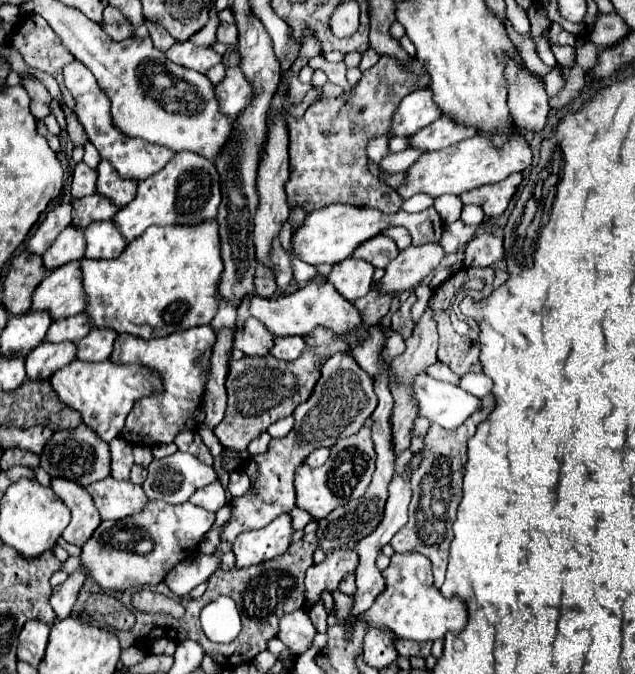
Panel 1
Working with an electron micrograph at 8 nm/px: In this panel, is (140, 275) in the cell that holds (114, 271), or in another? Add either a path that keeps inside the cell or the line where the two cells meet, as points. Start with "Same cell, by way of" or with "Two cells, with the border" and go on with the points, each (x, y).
Same cell, by way of (125, 272)

